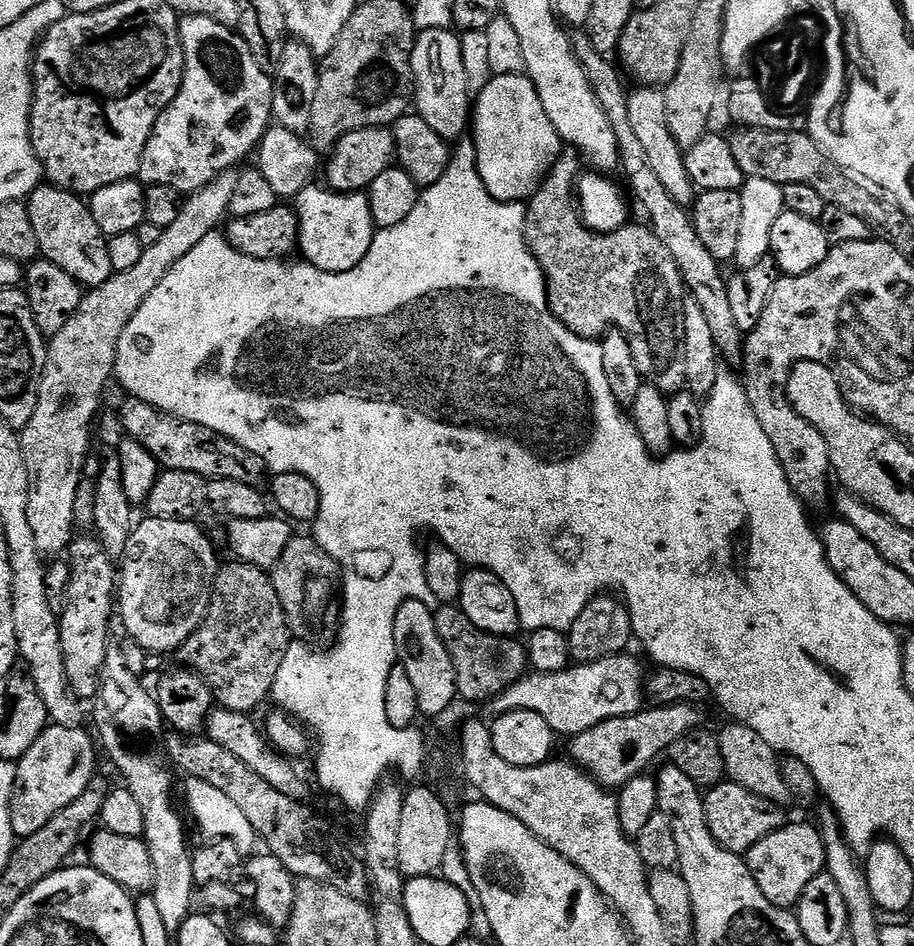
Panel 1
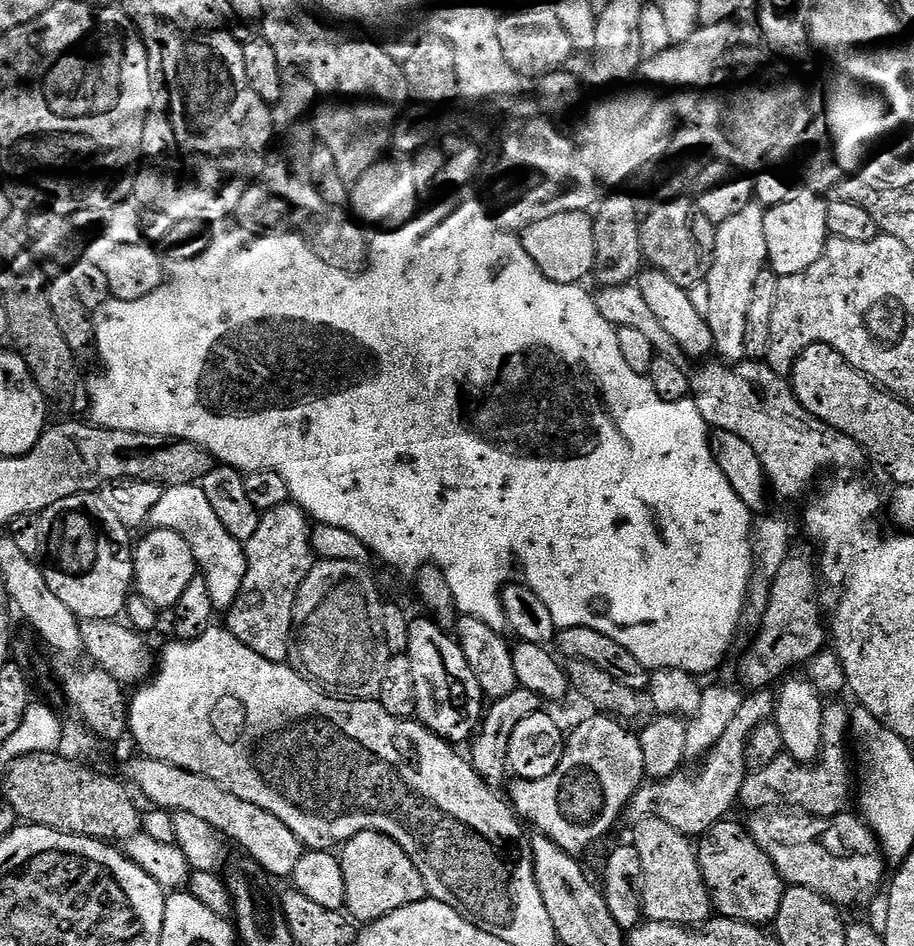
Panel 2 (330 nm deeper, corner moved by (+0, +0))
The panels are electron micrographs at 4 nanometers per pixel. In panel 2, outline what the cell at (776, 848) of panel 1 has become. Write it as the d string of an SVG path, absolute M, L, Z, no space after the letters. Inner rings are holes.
M732 818L719 820L710 830L706 830L698 840L700 872L708 892L712 895L713 909L725 920L740 920L744 924L768 926L773 923L782 906L782 898L786 891L784 879L778 874L774 862L760 849L743 823L735 824Z

